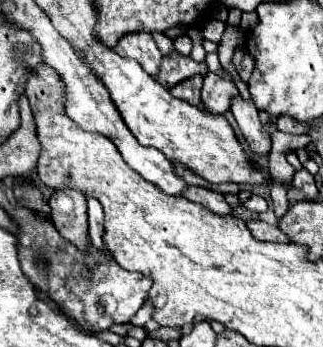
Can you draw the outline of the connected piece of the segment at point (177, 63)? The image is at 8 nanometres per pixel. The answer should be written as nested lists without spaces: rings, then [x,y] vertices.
[[[171,49],[167,55],[163,55],[159,73],[153,75],[155,81],[159,81],[163,87],[175,87],[177,83],[185,81],[191,75],[205,75],[207,73],[207,65],[205,63],[195,63],[191,57],[185,57],[181,53],[177,53],[175,49]]]

